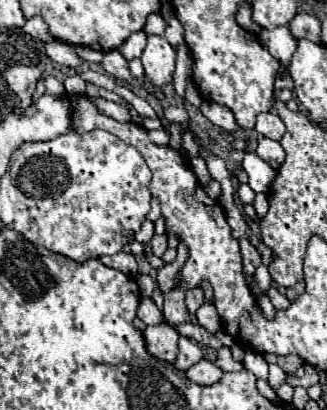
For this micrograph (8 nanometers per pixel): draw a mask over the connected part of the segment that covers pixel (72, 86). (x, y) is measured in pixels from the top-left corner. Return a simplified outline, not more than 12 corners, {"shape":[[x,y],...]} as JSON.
{"shape":[[80,75],[64,79],[68,93],[86,93],[86,81]]}

